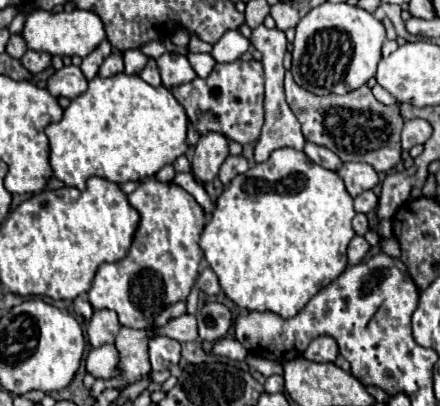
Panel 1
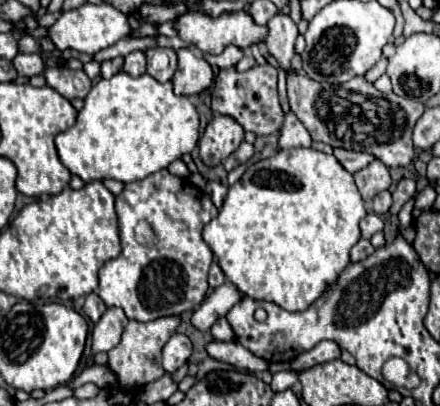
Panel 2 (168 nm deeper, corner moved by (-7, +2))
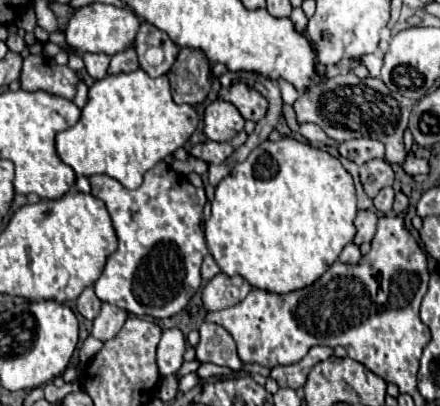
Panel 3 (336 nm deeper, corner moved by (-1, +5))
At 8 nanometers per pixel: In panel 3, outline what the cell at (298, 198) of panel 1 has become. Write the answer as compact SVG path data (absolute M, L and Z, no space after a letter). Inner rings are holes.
M293 137L263 141L219 181L211 203L213 213L205 223L205 241L223 273L243 275L257 289L289 293L317 281L337 261L341 249L353 241L355 203L353 179L337 157Z

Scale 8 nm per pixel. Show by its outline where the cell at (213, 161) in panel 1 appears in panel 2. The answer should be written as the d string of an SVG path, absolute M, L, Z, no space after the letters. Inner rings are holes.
M213 116L199 140L199 158L205 166L221 164L243 142L243 128L227 116Z

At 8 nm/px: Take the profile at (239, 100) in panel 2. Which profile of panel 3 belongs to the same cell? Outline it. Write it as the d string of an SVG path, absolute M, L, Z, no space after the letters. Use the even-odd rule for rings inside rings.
M233 83L227 89L225 101L231 101L241 111L241 115L249 121L259 121L267 113L265 97L259 91L255 91L253 87L247 87L245 83Z

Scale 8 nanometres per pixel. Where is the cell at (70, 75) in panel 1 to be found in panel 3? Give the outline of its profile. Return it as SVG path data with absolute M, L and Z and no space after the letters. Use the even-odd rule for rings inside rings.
M29 55L23 61L19 77L23 91L47 91L65 99L75 97L77 81L77 73L71 71L67 65L57 65L53 59L41 55Z

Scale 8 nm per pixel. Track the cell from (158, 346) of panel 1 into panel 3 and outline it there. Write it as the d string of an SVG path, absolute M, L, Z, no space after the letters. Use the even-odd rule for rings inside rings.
M167 329L161 335L161 341L157 345L157 365L159 373L173 375L183 365L183 353L185 353L185 335L179 329Z

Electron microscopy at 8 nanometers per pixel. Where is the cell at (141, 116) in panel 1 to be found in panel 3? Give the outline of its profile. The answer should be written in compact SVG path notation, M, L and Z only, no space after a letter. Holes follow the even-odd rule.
M143 69L131 73L117 73L99 79L89 89L89 103L83 107L83 113L71 129L65 129L57 135L57 153L63 163L71 165L77 175L109 175L117 179L127 189L137 189L143 181L143 175L153 169L167 155L183 147L193 131L197 129L199 117L191 105L177 105L171 97L171 85L167 75L151 79Z

